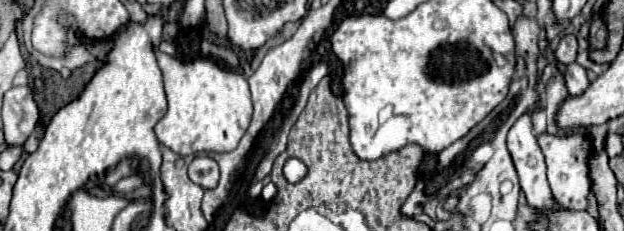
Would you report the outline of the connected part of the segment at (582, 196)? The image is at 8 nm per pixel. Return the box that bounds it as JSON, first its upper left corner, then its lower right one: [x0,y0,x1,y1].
[537,132,593,210]

